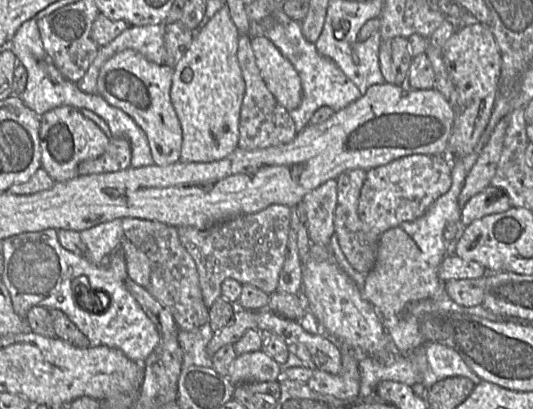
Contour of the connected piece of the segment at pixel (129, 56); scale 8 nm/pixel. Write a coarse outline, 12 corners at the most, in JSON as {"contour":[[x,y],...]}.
{"contour":[[126,49],[97,94],[146,133],[154,164],[178,162],[173,67]]}

